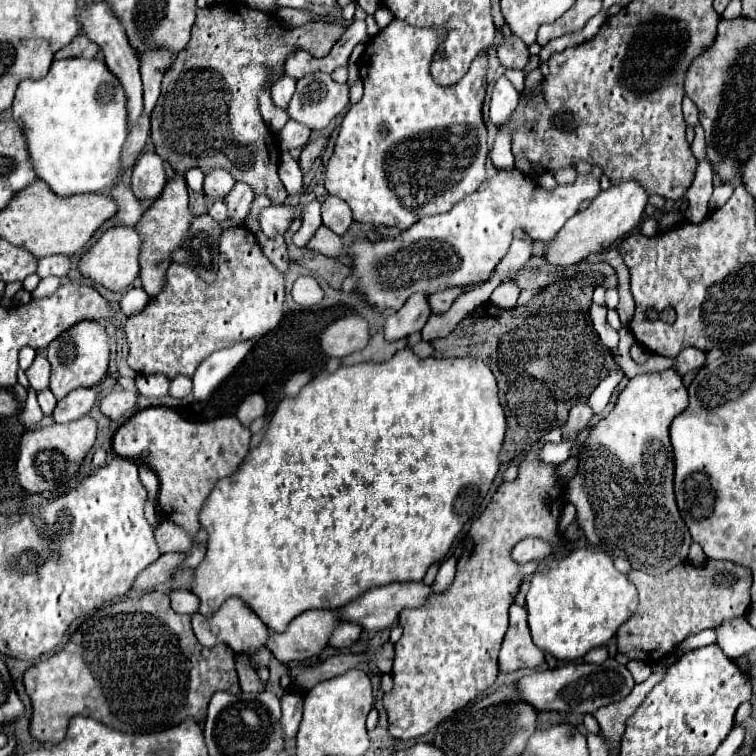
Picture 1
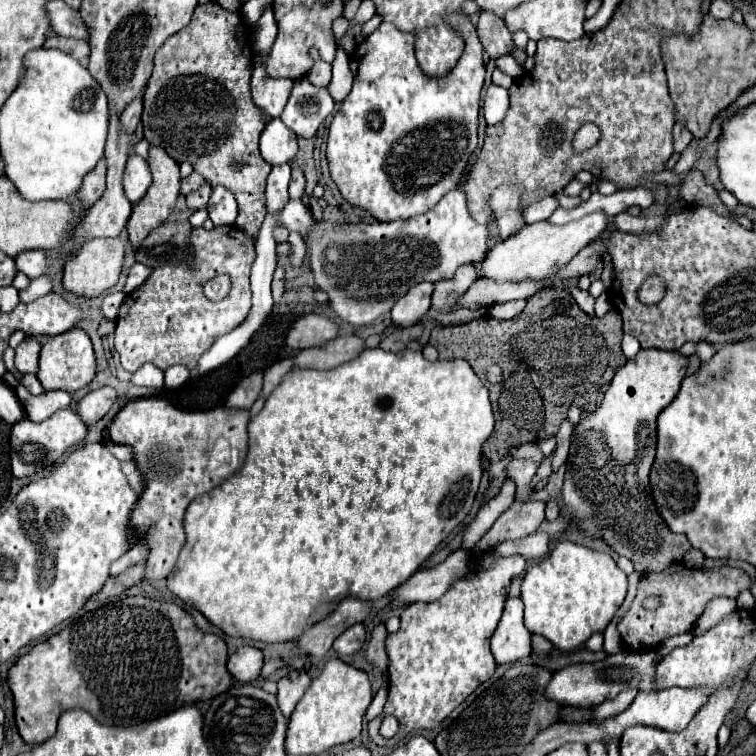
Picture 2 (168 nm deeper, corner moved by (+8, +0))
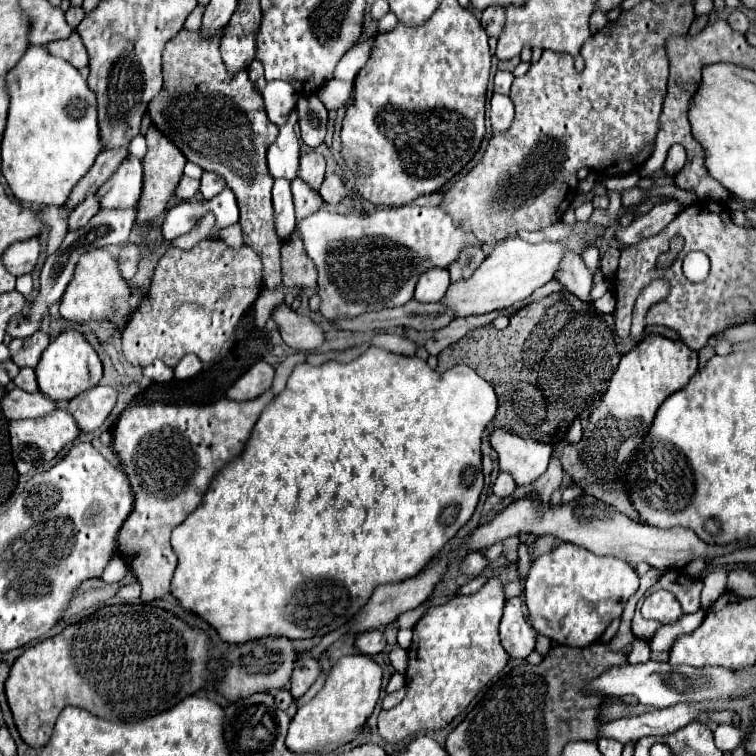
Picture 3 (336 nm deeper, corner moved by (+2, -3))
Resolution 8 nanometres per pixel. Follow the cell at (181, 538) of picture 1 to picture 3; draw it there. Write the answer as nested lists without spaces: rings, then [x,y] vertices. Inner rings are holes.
[[[116,555],[114,559],[110,559],[110,563],[106,565],[106,571],[102,571],[100,579],[106,583],[120,583],[126,575],[126,563]]]

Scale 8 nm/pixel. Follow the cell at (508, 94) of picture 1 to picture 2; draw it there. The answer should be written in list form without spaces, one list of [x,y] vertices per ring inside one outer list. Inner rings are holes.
[[[490,84],[484,96],[484,118],[488,124],[498,124],[508,112],[508,90]]]

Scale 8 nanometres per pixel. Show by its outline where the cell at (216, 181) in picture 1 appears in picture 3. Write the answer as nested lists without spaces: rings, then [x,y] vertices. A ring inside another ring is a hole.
[[[182,177],[180,183],[178,183],[178,187],[176,187],[176,191],[174,191],[174,195],[180,201],[188,201],[188,199],[194,197],[194,193],[198,191],[198,187],[200,187],[200,181],[190,179],[190,177]]]

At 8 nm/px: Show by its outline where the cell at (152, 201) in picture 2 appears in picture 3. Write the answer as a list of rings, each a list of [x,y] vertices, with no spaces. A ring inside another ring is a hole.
[[[154,125],[146,131],[146,145],[148,145],[148,151],[142,159],[144,187],[142,187],[142,195],[138,201],[138,223],[152,221],[158,215],[166,213],[168,201],[174,195],[174,187],[178,185],[182,177],[182,169],[186,165],[186,157],[182,155],[182,151],[178,151],[178,147],[174,147],[174,143],[170,143],[170,139],[166,139]]]

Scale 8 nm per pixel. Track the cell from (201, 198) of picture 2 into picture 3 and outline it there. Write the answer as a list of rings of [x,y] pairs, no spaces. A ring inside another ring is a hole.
[[[210,171],[202,175],[202,181],[200,181],[200,191],[202,191],[204,199],[212,199],[212,197],[214,197],[214,195],[218,195],[224,187],[226,187],[226,183],[224,183],[224,179],[222,179],[220,175],[210,173]]]

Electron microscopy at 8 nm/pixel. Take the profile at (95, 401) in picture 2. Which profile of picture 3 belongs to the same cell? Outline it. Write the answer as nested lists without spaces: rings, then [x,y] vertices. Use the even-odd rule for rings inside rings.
[[[96,385],[66,403],[66,411],[78,423],[78,429],[90,433],[98,429],[116,405],[118,393],[112,387]]]

